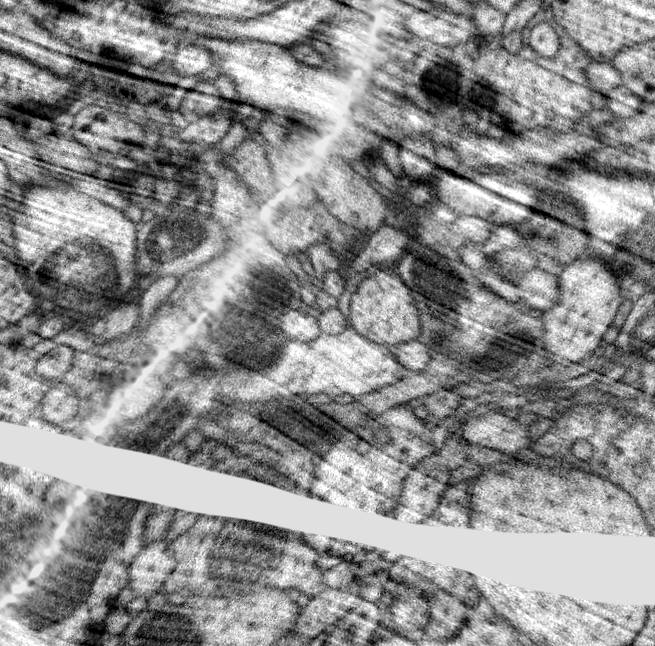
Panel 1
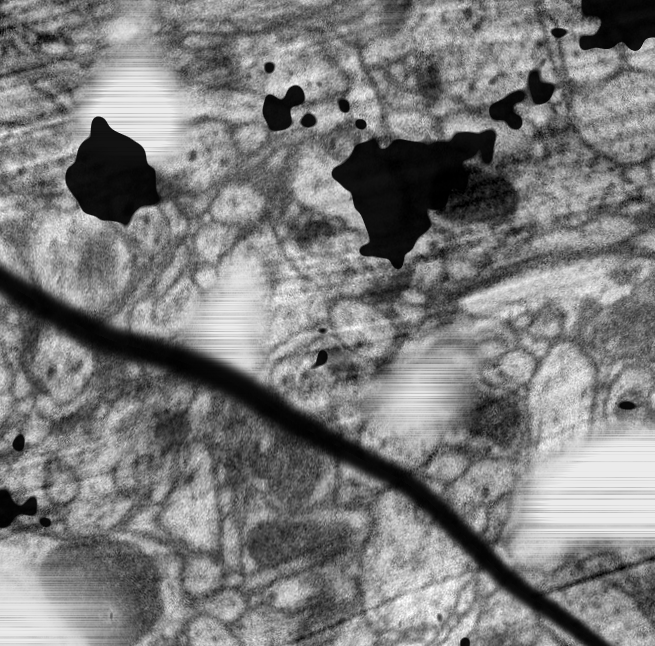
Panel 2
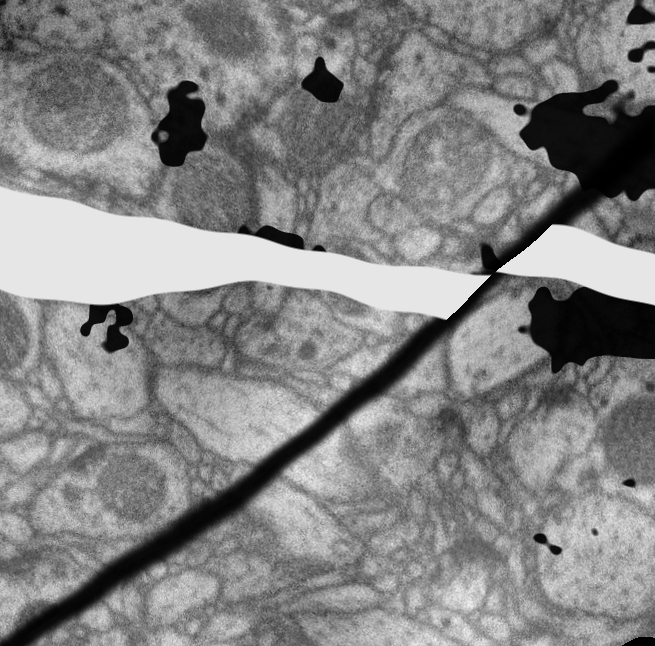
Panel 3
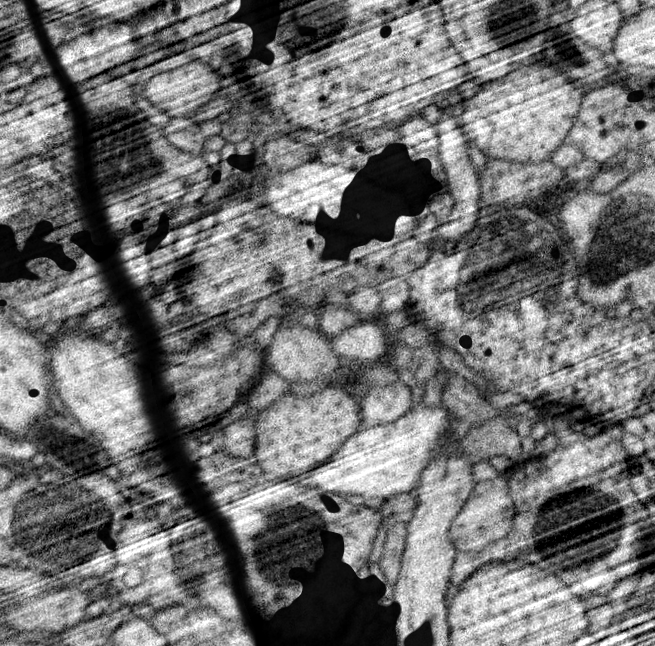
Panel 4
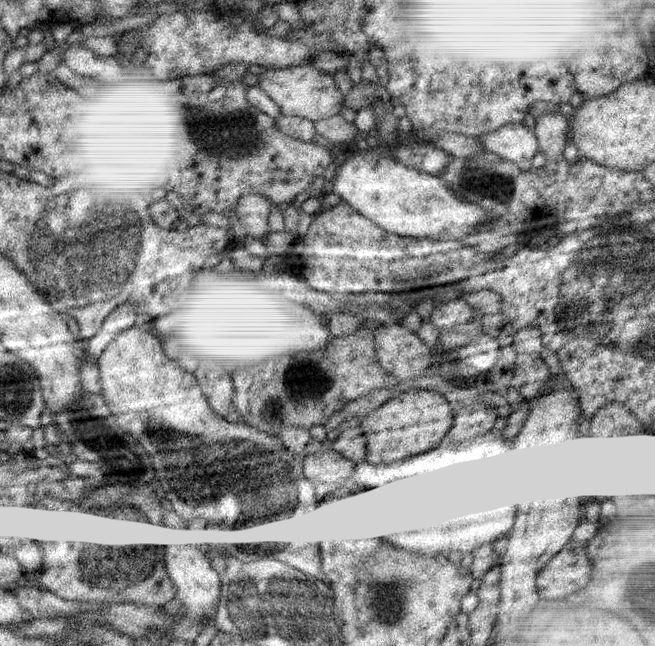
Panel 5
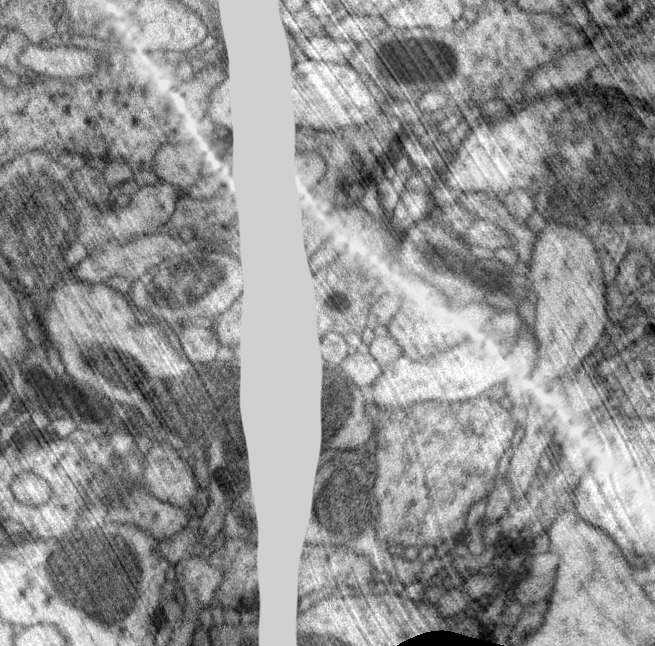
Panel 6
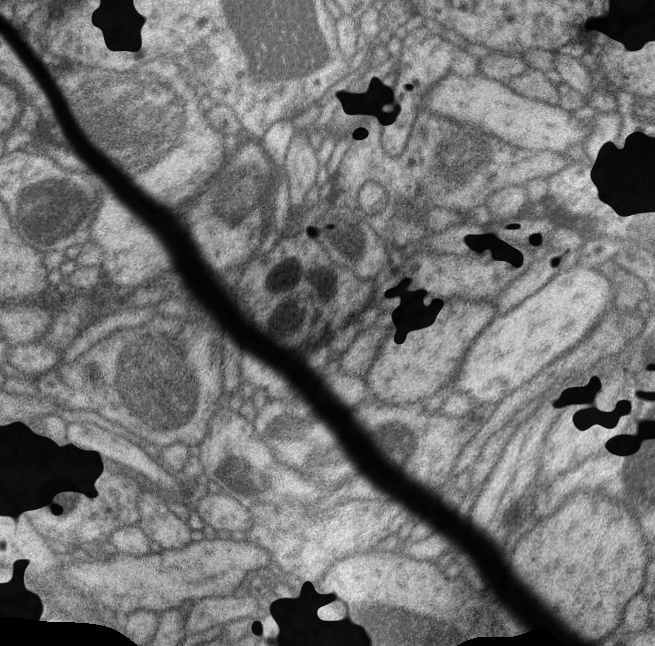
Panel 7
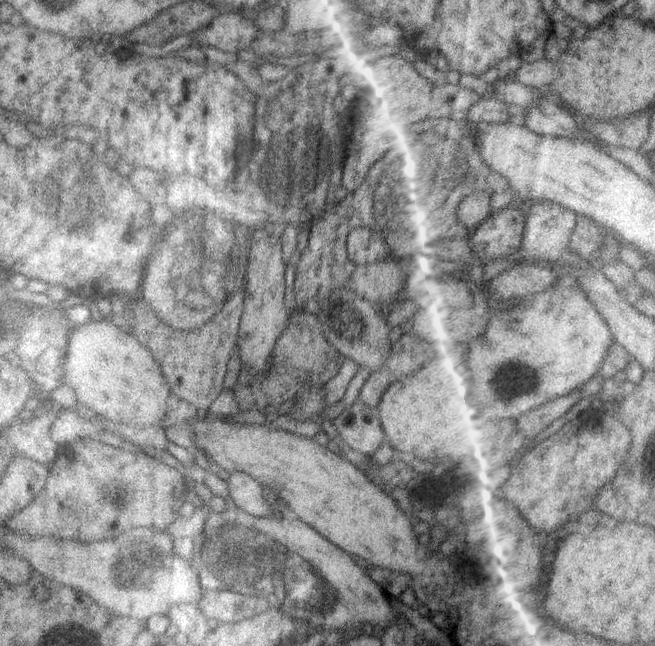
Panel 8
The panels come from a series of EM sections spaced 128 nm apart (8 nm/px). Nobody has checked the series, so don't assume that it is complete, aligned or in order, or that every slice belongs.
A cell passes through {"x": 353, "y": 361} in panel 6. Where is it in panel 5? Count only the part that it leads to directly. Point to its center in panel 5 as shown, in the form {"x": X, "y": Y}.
{"x": 325, "y": 466}

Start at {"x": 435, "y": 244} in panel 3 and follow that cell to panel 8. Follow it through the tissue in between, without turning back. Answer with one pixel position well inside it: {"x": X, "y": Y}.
{"x": 385, "y": 279}

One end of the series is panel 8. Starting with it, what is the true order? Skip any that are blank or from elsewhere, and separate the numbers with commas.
8, 3, 7, 4, 5, 6, 2, 1

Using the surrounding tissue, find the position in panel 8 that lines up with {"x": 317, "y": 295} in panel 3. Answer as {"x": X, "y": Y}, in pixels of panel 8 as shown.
{"x": 302, "y": 308}

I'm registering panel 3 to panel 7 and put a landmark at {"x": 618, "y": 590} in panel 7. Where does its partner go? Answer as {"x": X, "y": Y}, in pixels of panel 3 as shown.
{"x": 644, "y": 557}

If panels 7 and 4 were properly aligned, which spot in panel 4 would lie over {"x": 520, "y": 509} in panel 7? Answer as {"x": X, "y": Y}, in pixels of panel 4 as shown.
{"x": 450, "y": 581}

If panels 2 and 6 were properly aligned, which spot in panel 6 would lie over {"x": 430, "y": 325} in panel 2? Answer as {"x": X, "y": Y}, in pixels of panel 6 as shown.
{"x": 400, "y": 199}

